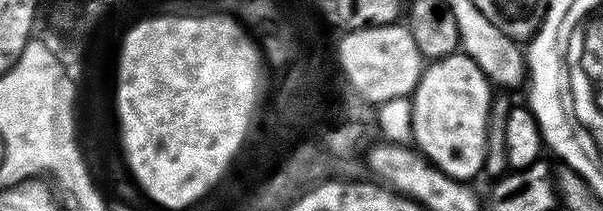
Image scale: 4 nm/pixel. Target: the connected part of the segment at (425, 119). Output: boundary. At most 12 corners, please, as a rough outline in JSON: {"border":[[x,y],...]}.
{"border":[[469,55],[431,60],[411,138],[433,167],[484,171],[493,84]]}

